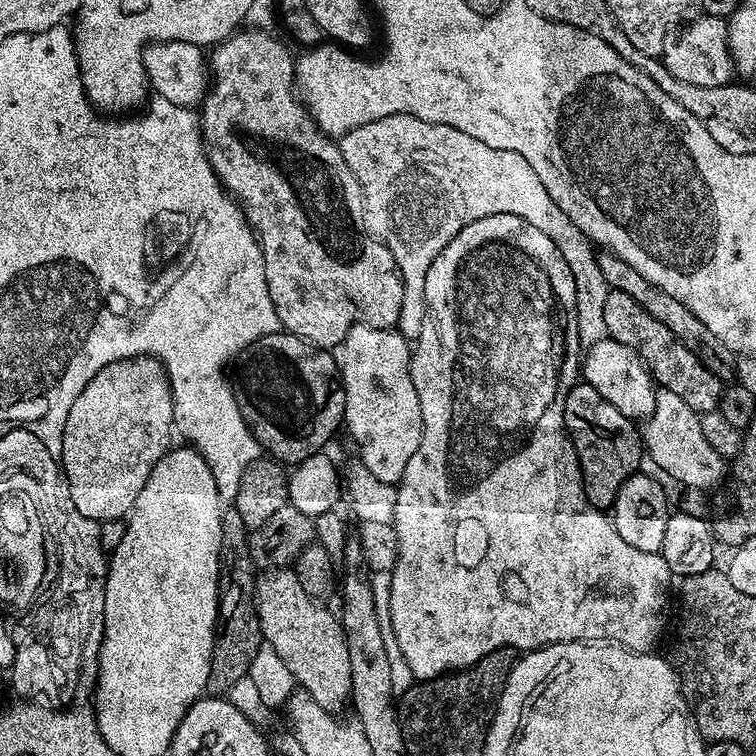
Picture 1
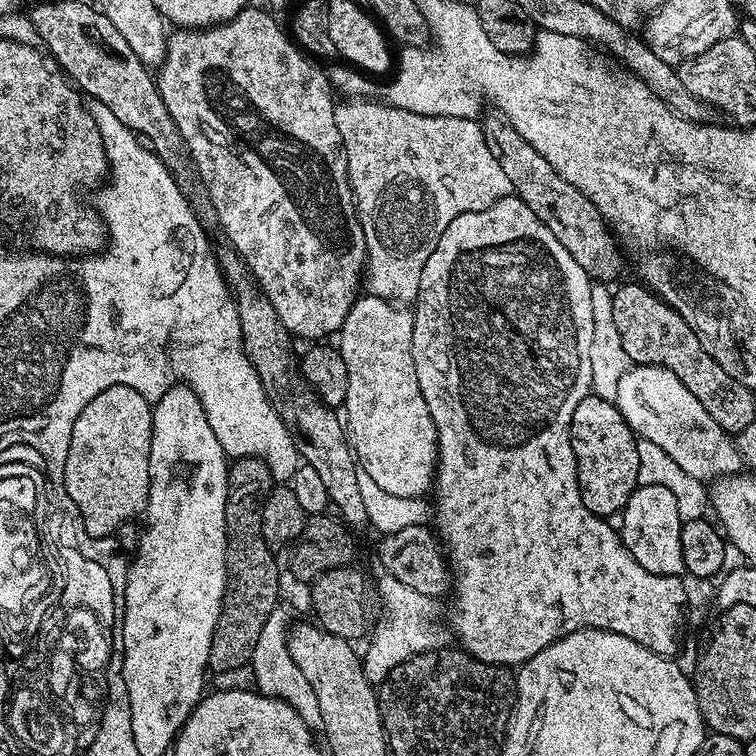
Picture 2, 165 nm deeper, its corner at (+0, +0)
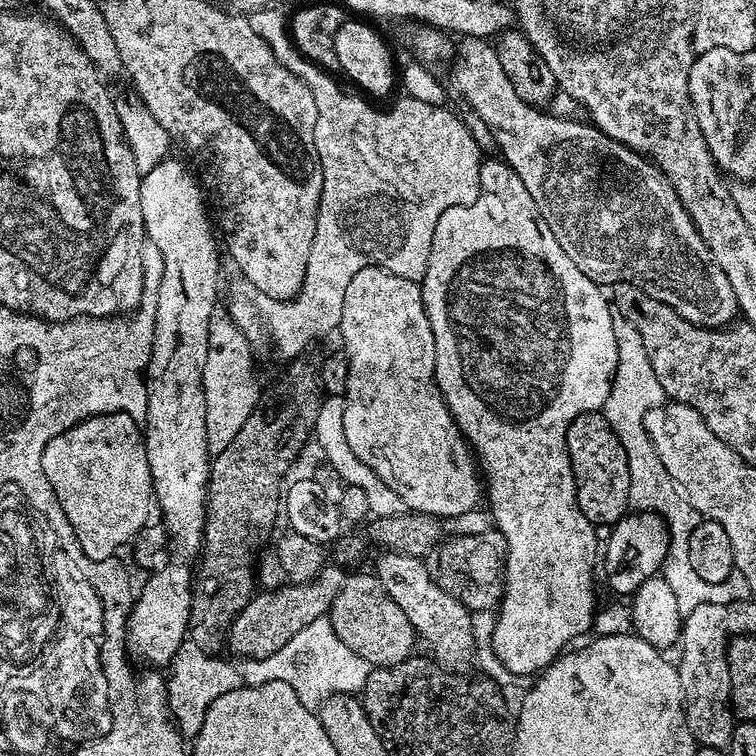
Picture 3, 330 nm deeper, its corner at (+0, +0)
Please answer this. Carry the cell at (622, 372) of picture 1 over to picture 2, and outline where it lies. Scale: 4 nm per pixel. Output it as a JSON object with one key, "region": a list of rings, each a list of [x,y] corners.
{"region":[[[653,364],[628,367],[618,381],[614,403],[641,441],[666,450],[690,478],[704,482],[709,478],[735,476],[741,471],[742,461],[733,437],[706,414],[702,402],[698,402],[670,370],[656,368]]]}

